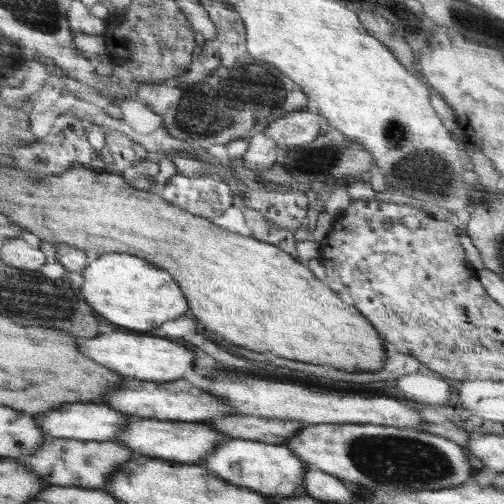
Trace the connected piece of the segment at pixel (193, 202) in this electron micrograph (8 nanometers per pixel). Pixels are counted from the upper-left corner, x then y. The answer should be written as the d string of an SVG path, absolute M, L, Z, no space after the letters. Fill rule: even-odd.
M179 172L162 187L160 196L190 214L207 219L218 217L233 206L230 186L216 174L188 177Z

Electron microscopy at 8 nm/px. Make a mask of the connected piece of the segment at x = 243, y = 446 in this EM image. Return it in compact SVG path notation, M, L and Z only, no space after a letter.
M231 439L222 442L217 450L198 463L211 474L232 485L244 486L273 497L294 496L304 488L305 472L310 467L286 445L268 444L255 440Z

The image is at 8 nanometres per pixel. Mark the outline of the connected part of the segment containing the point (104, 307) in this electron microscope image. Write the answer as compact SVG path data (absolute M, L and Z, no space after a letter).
M106 254L102 258L91 258L82 270L84 288L80 292L86 302L102 318L112 324L132 328L132 330L152 330L168 320L176 320L188 310L188 302L178 288L176 280L169 271L150 264L132 254Z

